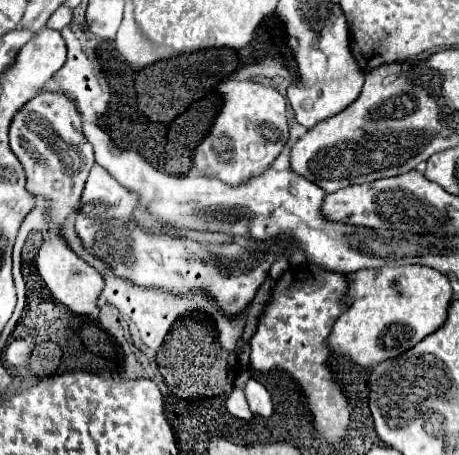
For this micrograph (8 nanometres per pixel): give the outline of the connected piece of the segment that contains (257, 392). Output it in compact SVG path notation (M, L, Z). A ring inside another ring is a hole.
M250 379L246 383L244 391L246 391L246 399L248 399L248 405L254 415L260 415L260 417L272 415L272 397L262 383L258 383L256 379Z

